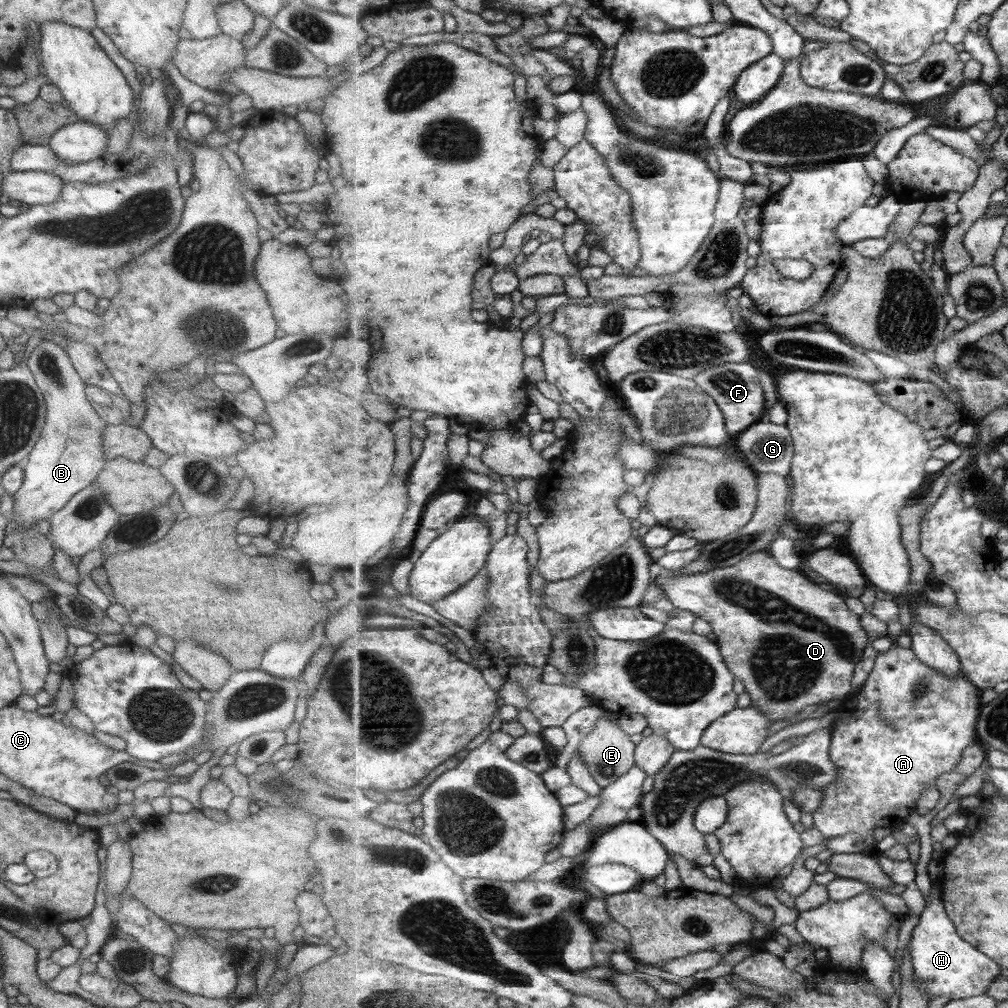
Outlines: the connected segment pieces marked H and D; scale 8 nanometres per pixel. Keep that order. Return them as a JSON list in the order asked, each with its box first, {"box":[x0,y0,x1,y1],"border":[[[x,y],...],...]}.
[{"box":[908,884,1001,1000],"border":[[[932,884],[928,903],[920,915],[919,923],[912,931],[908,944],[912,967],[930,996],[949,996],[961,1000],[985,995],[993,980],[1001,974],[1001,965],[986,953],[965,940],[947,914],[942,898],[942,887]]]},{"box":[655,551,871,721],"border":[[[769,551],[753,553],[740,564],[697,576],[679,576],[669,571],[658,576],[655,585],[667,595],[668,606],[689,610],[711,624],[730,671],[745,683],[751,694],[752,707],[772,721],[791,718],[806,706],[843,700],[851,694],[855,667],[871,640],[860,616],[847,608],[841,591],[823,590],[803,573],[782,568]]]}]

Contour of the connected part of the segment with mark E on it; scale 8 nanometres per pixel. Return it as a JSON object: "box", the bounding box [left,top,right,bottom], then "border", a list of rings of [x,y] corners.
{"box":[577,709,636,786],"border":[[[602,709],[601,717],[595,723],[593,730],[579,743],[577,754],[590,766],[595,780],[606,786],[617,782],[621,776],[625,776],[636,765],[635,742],[631,741],[631,736],[621,730],[619,725],[609,721],[607,715],[611,712]]]}

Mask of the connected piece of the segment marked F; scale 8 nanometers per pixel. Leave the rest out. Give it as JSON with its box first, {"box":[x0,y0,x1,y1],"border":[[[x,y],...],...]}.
{"box":[693,361,766,436],"border":[[[748,361],[746,363],[729,362],[728,364],[713,367],[693,379],[722,408],[726,416],[726,427],[733,436],[751,428],[755,423],[764,420],[764,413],[766,412],[766,392],[760,383],[759,368],[755,368]]]}

